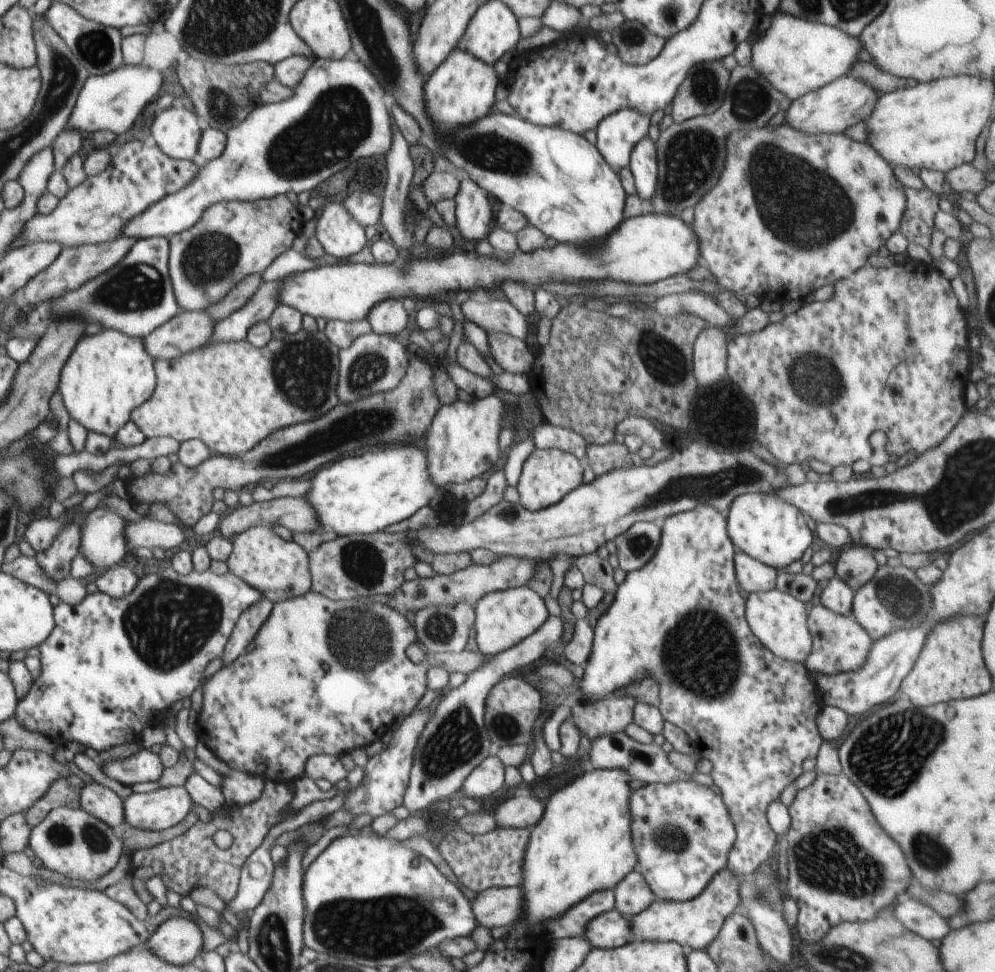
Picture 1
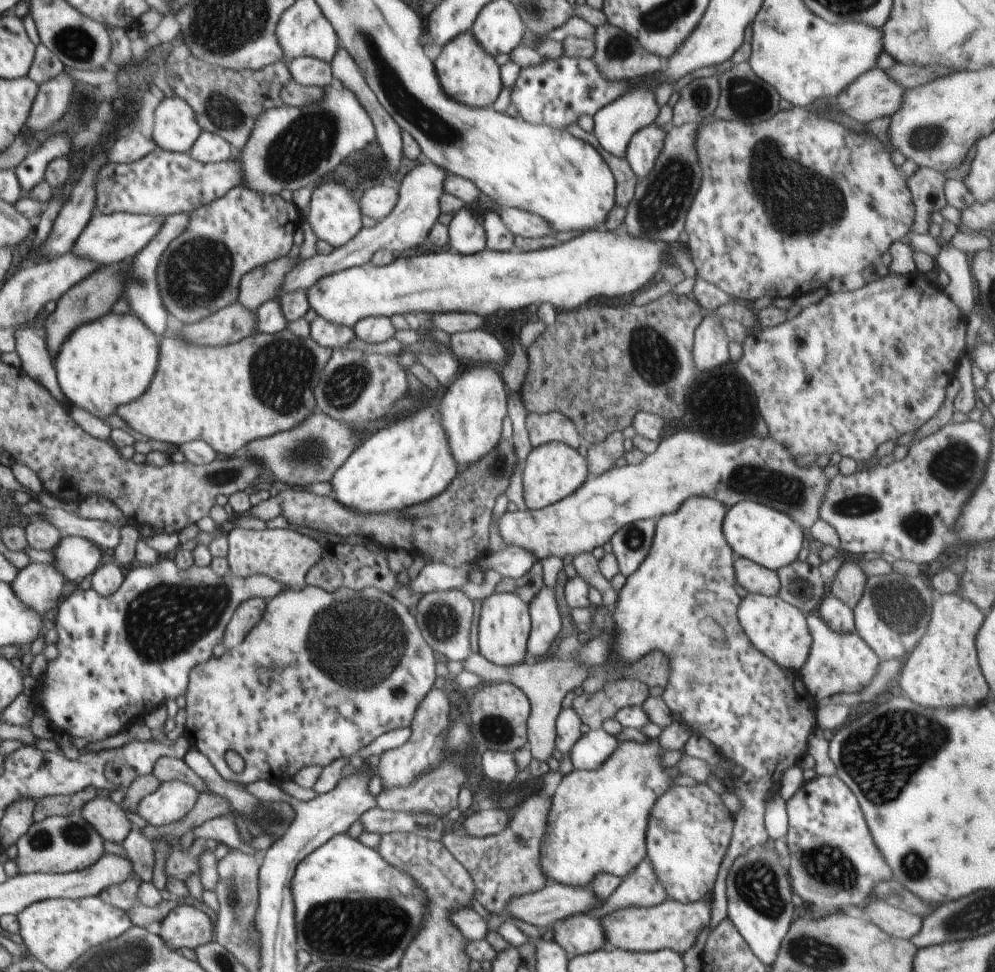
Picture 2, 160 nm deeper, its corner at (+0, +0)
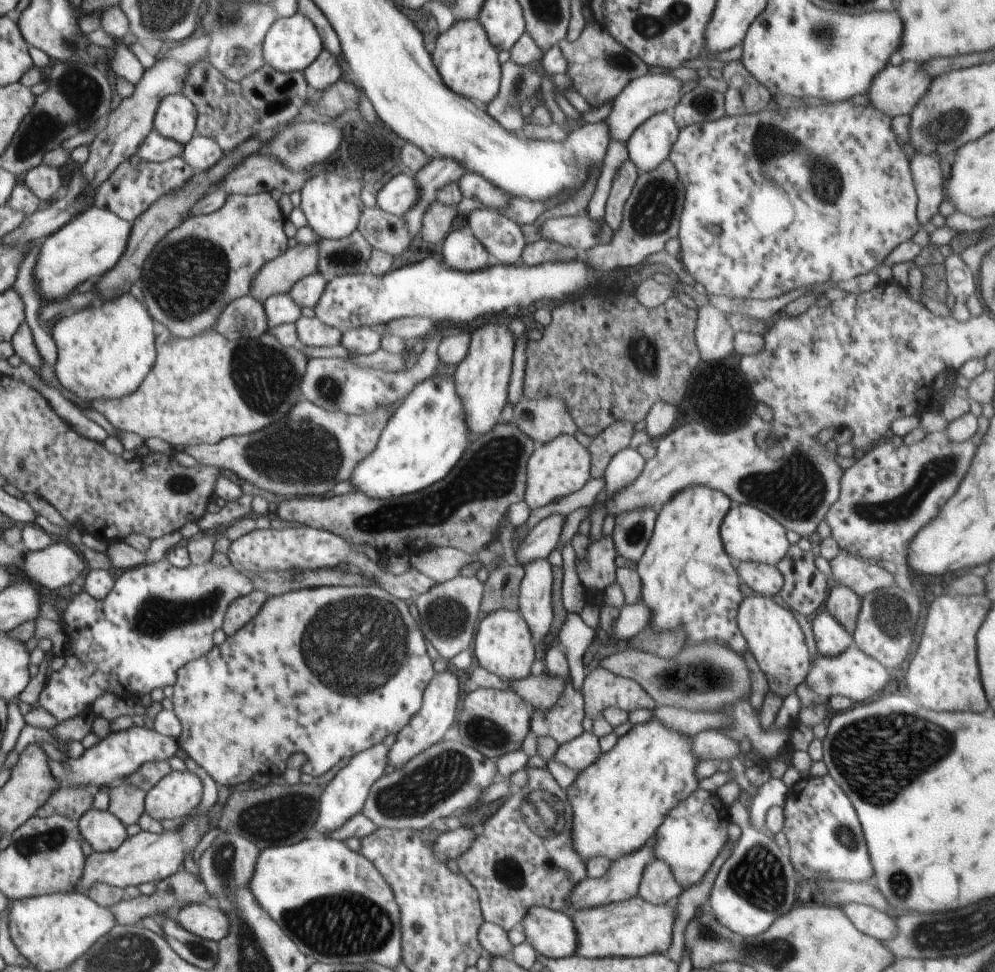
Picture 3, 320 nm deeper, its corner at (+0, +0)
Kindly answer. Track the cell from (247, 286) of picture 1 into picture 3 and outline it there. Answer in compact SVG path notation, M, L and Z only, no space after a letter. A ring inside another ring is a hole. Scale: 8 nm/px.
M318 241L310 246L296 243L258 270L248 295L263 304L272 295L289 293L300 280L317 272Z

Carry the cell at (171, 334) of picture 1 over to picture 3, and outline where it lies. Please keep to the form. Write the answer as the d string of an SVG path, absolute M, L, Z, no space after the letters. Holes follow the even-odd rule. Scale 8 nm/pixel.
M247 295L236 298L220 312L214 330L228 340L237 340L258 338L270 329L263 304Z

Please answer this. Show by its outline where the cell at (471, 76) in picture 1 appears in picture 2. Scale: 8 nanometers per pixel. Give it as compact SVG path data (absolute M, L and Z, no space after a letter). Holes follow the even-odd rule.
M470 31L459 34L456 38L447 42L436 60L436 74L440 78L442 88L446 94L450 94L454 100L460 100L471 107L492 107L500 90L500 67L491 54L488 54Z

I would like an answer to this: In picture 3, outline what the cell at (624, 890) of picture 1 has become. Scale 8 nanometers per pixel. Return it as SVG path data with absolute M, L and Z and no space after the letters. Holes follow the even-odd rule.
M655 860L650 862L644 872L638 890L638 897L654 905L666 905L672 898L679 898L682 888L672 876L672 870L666 862Z

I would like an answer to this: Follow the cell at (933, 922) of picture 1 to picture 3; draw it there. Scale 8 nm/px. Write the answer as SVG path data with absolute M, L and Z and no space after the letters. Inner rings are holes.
M851 903L842 906L844 914L850 918L850 922L864 934L876 938L876 940L886 941L896 938L896 915L881 912L872 906Z

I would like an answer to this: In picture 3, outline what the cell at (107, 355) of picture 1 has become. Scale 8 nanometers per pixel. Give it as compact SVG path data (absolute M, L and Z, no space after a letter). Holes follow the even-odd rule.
M126 292L106 300L104 306L86 306L71 316L56 320L51 335L58 349L54 372L60 384L86 402L132 394L150 372L157 355L154 320L148 314L146 306Z

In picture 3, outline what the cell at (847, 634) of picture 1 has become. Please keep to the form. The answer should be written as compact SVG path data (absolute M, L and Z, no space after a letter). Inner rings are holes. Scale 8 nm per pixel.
M851 645L842 654L836 656L820 656L812 661L808 675L806 676L806 683L812 691L814 691L820 699L827 701L830 697L841 695L845 698L850 698L853 703L866 702L870 698L874 698L876 694L880 694L885 690L886 684L890 682L890 674L888 670L878 662L860 651L858 646Z

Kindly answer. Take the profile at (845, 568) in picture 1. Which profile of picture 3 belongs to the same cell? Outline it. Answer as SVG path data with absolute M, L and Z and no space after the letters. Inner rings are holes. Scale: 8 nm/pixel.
M834 586L829 590L825 605L828 614L834 616L848 634L854 635L856 620L861 610L860 596L848 586Z

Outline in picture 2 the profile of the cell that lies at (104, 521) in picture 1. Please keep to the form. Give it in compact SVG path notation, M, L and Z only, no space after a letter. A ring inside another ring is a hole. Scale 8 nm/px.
M62 537L52 551L52 563L65 580L79 583L90 576L101 558L102 550L89 540L82 537Z

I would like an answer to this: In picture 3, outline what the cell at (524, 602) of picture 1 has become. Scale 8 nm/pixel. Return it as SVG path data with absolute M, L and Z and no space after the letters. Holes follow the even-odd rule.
M500 608L481 617L474 638L474 654L481 668L505 681L520 680L531 674L536 658L534 640L528 624L518 611Z

